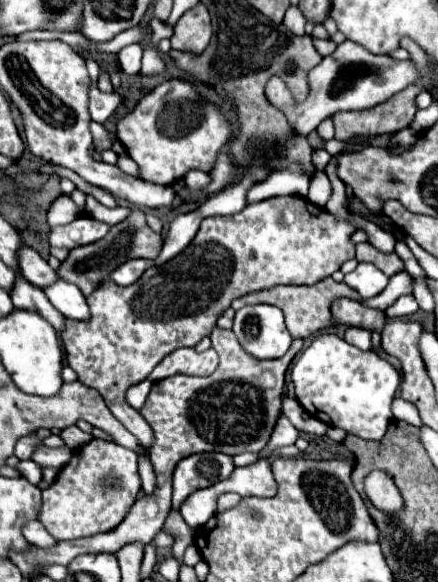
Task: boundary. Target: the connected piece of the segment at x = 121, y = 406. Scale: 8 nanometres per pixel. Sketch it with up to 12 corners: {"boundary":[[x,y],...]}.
{"boundary":[[303,196],[205,218],[133,286],[67,320],[67,364],[141,442],[125,392],[209,336],[235,298],[315,284],[355,226]]}

